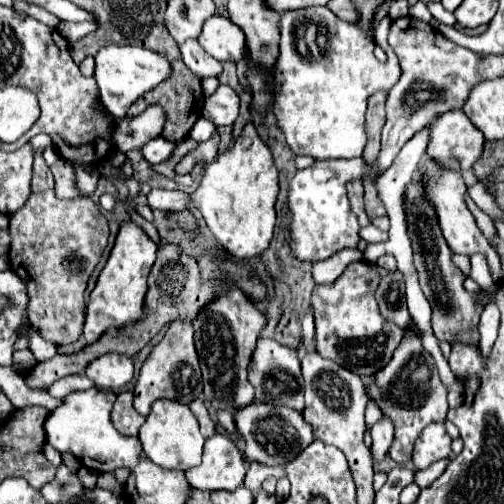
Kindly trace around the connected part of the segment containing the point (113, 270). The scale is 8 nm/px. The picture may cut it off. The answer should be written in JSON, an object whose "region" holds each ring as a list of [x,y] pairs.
{"region":[[[128,222],[120,228],[116,236],[116,244],[110,252],[110,258],[104,270],[100,272],[96,288],[92,290],[88,306],[86,306],[84,338],[88,344],[98,340],[98,336],[108,328],[122,328],[142,318],[142,304],[148,290],[146,280],[148,280],[152,264],[156,262],[156,252],[158,252],[158,244],[150,240],[148,234],[140,230],[136,224]]]}

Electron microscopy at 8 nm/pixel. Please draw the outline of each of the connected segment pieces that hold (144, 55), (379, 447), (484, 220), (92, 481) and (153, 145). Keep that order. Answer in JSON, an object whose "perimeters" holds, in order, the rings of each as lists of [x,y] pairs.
{"perimeters":[[[[104,46],[96,54],[94,78],[98,82],[100,100],[102,100],[104,108],[116,120],[124,118],[134,100],[138,100],[144,92],[158,86],[168,76],[170,76],[168,60],[164,56],[152,52],[152,50],[146,50],[146,48],[138,48],[138,46]]],[[[382,416],[372,428],[370,428],[370,436],[372,436],[372,458],[374,460],[382,460],[388,454],[388,448],[392,444],[394,438],[394,424],[392,420],[388,420],[386,416]]],[[[466,194],[465,200],[470,212],[475,217],[478,228],[481,230],[485,238],[488,241],[491,241],[497,235],[497,231],[491,218],[476,206],[469,195]]],[[[80,466],[80,470],[78,470],[78,478],[80,478],[84,488],[94,488],[96,486],[96,476],[98,476],[98,472],[92,472],[84,466]]],[[[163,137],[150,140],[142,152],[144,152],[144,158],[150,162],[150,164],[162,164],[170,158],[172,152],[174,152],[176,144],[165,140]]]]}

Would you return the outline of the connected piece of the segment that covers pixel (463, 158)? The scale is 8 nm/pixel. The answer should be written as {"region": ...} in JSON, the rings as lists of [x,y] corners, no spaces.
{"region":[[[448,110],[432,122],[426,154],[446,168],[466,172],[482,156],[484,134],[462,110]]]}

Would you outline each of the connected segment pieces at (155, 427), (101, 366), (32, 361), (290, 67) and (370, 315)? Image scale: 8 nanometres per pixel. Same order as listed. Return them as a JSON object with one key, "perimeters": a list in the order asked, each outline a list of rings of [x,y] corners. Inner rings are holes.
{"perimeters":[[[[156,400],[150,408],[150,414],[140,428],[140,442],[146,452],[146,456],[160,468],[170,470],[188,470],[192,466],[198,466],[202,460],[202,446],[204,436],[198,430],[198,420],[190,412],[188,406],[174,402],[174,400]]],[[[108,352],[86,366],[86,376],[104,390],[118,390],[134,378],[134,364],[130,356]]],[[[30,348],[28,350],[20,350],[20,352],[14,352],[14,370],[18,372],[24,372],[26,366],[36,366],[38,360],[32,356]]],[[[302,8],[302,10],[292,10],[292,12],[284,12],[284,14],[282,14],[282,20],[280,20],[280,26],[282,26],[280,56],[278,56],[278,62],[276,62],[276,68],[274,68],[274,78],[276,78],[274,114],[276,114],[276,118],[278,118],[278,124],[280,124],[282,132],[286,134],[286,142],[288,142],[288,146],[292,148],[294,154],[298,154],[298,156],[314,156],[314,158],[318,158],[318,160],[328,160],[328,158],[356,158],[356,156],[362,156],[364,146],[366,146],[366,120],[364,120],[364,112],[366,112],[368,96],[372,96],[372,94],[378,92],[378,90],[388,90],[388,88],[392,88],[392,84],[396,84],[396,80],[398,80],[400,74],[402,74],[402,72],[400,72],[398,58],[388,43],[388,32],[391,22],[392,20],[389,16],[384,17],[375,31],[374,40],[372,40],[372,38],[364,36],[364,30],[362,30],[362,28],[358,28],[358,26],[354,26],[354,24],[348,24],[348,22],[340,20],[340,18],[338,18],[332,10],[328,10],[328,8],[312,8],[312,10],[304,10],[304,8]],[[304,20],[308,20],[308,22],[318,22],[318,24],[326,30],[326,32],[324,32],[324,34],[326,34],[326,44],[322,46],[322,54],[318,54],[318,56],[312,56],[310,50],[306,50],[306,54],[302,54],[300,48],[298,48],[298,44],[300,44],[300,34],[294,34],[294,24],[300,28],[300,24],[304,24]],[[374,42],[385,51],[387,55],[387,61],[385,63],[378,62],[378,60],[374,58],[374,54],[372,54]]],[[[364,260],[352,262],[334,282],[318,284],[312,292],[312,310],[316,322],[316,352],[362,378],[372,378],[388,360],[402,340],[402,332],[386,332],[386,320],[378,312],[374,292],[380,274]]]]}

